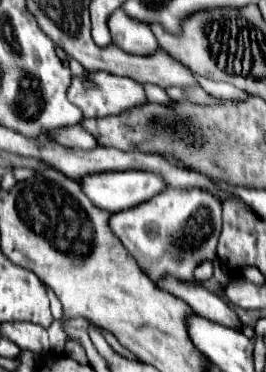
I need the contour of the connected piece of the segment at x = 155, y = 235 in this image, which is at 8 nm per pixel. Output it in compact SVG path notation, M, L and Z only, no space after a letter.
M166 189L138 207L114 213L110 229L142 265L142 271L154 281L154 275L170 273L176 279L192 281L194 269L202 261L212 261L222 229L222 203L206 189Z

